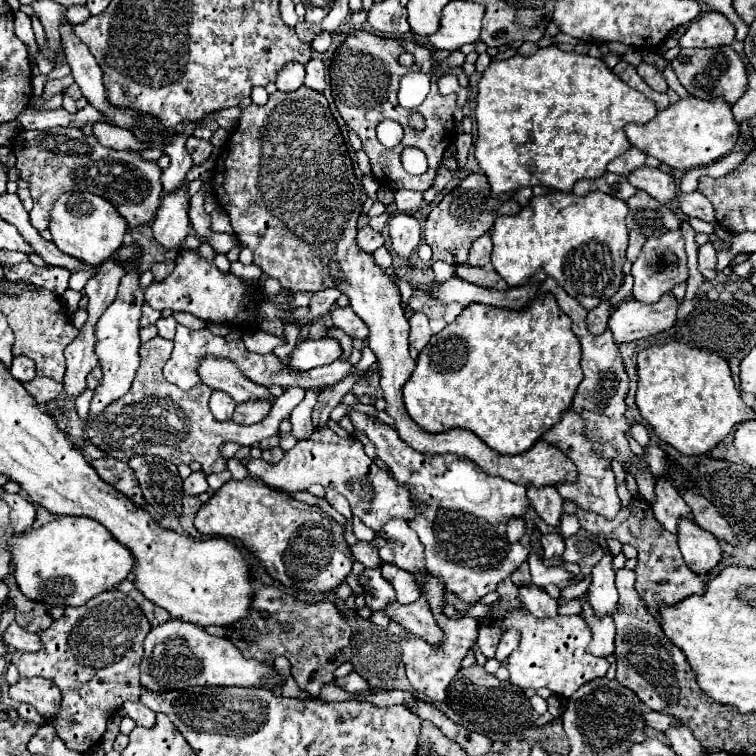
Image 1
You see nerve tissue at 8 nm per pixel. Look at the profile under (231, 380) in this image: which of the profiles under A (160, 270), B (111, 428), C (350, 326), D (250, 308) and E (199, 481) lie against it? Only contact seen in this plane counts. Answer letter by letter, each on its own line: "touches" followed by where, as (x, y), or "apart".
A: apart
B: touches (206, 385)
C: apart
D: apart
E: apart

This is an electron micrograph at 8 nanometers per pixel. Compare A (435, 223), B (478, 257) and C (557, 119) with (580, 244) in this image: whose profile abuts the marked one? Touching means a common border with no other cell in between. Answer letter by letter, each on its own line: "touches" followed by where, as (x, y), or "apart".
A: touches (503, 215)
B: touches (492, 248)
C: touches (562, 191)

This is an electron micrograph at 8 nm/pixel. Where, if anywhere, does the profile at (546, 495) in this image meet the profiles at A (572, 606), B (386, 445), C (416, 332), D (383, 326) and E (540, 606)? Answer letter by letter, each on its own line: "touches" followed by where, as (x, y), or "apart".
A: apart
B: touches (527, 497)
C: apart
D: touches (542, 486)
E: apart

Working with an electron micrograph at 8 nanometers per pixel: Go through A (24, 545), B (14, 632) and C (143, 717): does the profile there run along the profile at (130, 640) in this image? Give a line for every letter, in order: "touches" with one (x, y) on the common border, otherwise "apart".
A: touches (90, 598)
B: touches (32, 651)
C: touches (129, 700)

